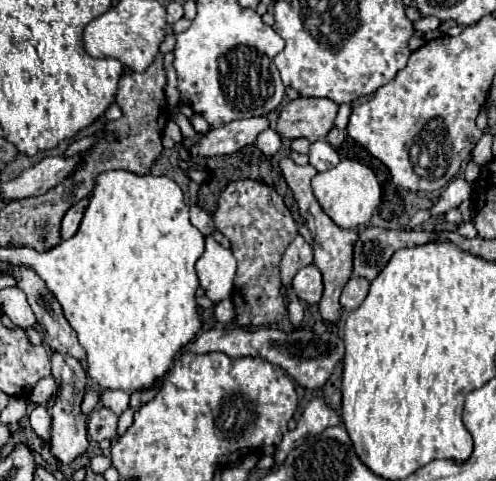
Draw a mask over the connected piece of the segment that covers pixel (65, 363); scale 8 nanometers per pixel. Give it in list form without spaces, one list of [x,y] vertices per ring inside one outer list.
[[[53,354],[51,356],[53,364],[53,376],[55,380],[59,378],[59,390],[55,394],[53,406],[51,406],[51,416],[53,416],[53,432],[51,432],[51,454],[59,458],[61,462],[71,462],[77,456],[81,456],[87,450],[87,416],[81,412],[81,402],[87,392],[89,378],[81,366],[79,360],[75,360],[69,354]]]

